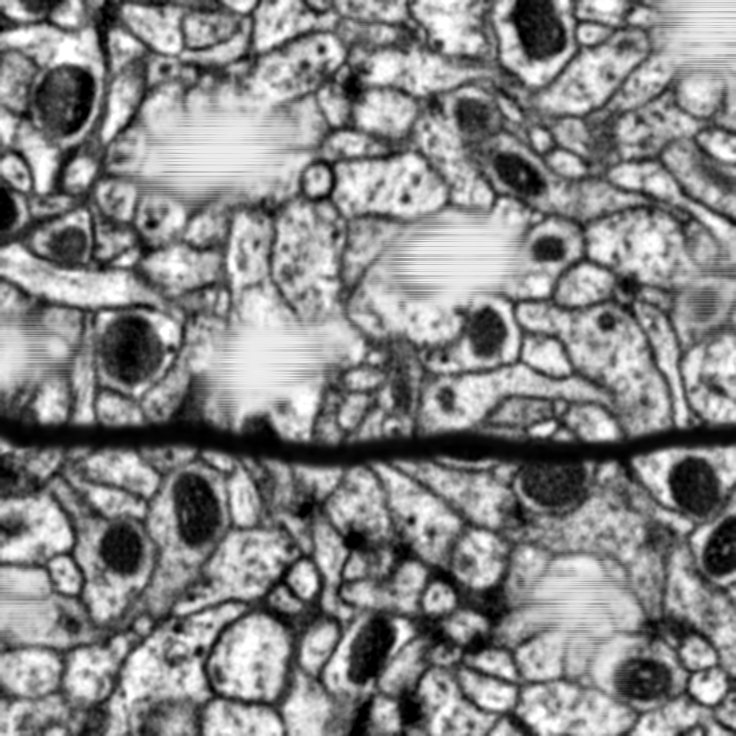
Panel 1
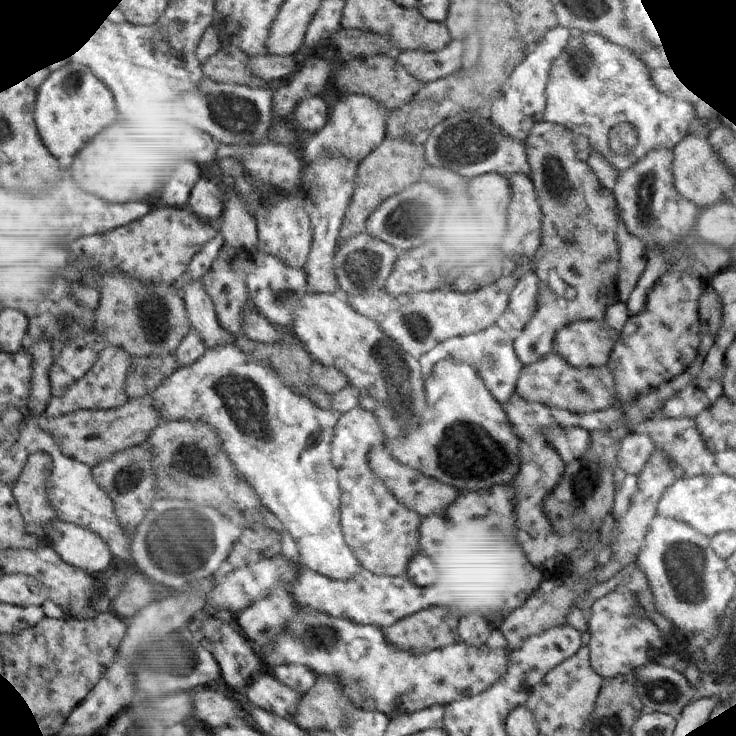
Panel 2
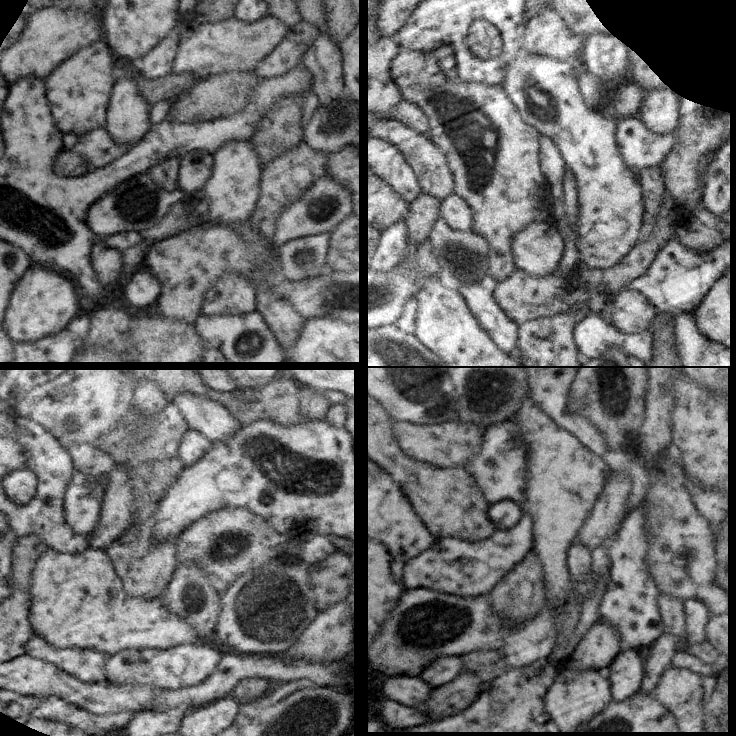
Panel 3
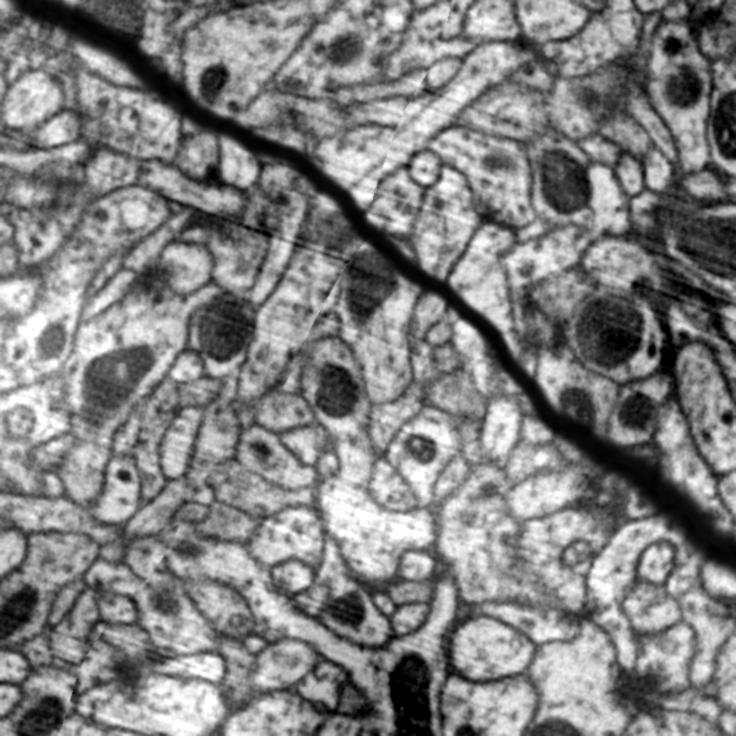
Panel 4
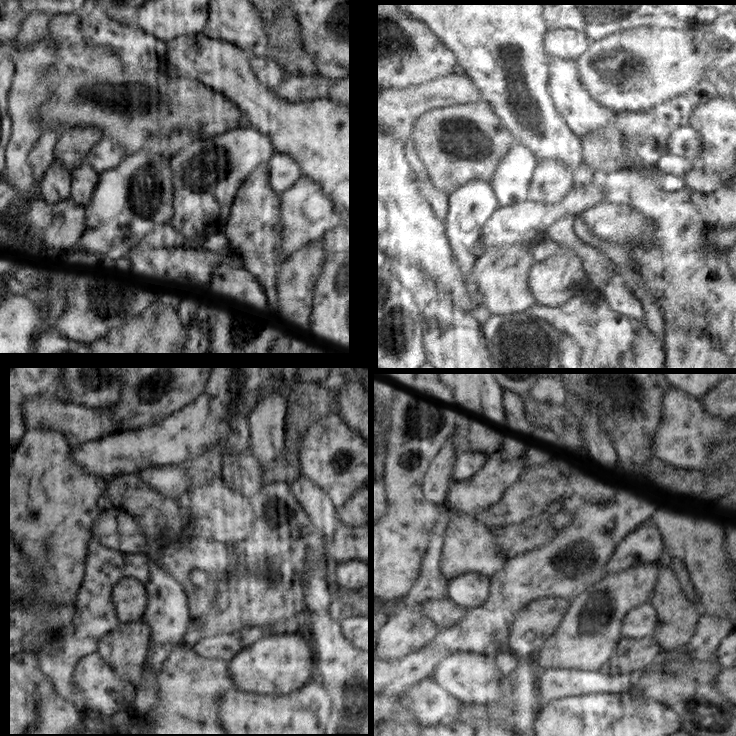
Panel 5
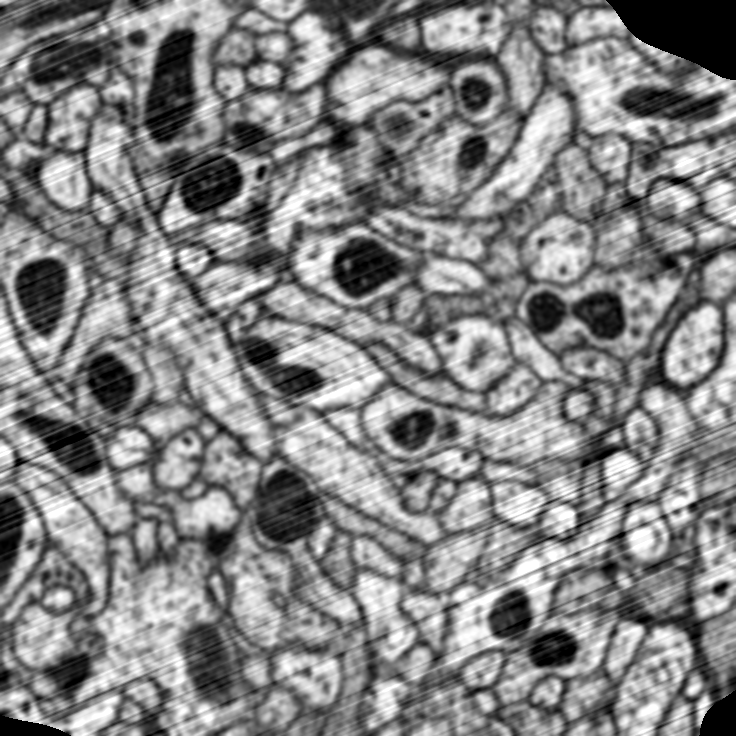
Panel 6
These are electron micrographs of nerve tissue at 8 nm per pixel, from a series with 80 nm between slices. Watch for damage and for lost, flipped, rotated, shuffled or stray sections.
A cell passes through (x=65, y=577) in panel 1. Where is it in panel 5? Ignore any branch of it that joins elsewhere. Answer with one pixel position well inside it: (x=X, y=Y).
(x=128, y=596)

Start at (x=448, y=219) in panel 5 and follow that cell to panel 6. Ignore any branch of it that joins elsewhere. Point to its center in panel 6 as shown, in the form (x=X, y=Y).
(x=161, y=422)

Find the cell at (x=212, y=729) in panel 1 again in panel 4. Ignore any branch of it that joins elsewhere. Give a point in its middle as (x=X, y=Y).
(x=484, y=722)

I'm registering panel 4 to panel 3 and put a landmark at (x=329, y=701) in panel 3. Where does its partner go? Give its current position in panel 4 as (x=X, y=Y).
(x=670, y=225)

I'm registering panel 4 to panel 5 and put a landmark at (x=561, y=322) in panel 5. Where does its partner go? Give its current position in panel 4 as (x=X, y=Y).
(x=178, y=304)

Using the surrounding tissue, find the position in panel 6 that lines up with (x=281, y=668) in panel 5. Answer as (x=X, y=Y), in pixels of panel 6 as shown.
(x=693, y=357)

